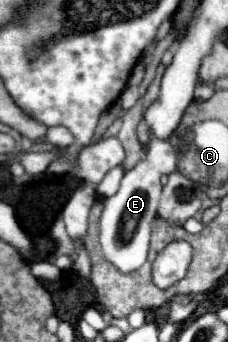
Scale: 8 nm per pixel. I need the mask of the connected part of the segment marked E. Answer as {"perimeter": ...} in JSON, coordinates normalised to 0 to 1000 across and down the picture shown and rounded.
{"perimeter":[[[662,406],[645,459],[610,471],[575,500],[557,500],[531,523],[531,547],[496,576],[452,588],[452,629],[434,658],[434,705],[452,722],[452,746],[487,763],[522,792],[566,798],[610,787],[645,763],[654,734],[654,658],[689,635],[689,605],[706,582],[706,512],[741,512],[776,494],[776,447],[750,418]]]}

